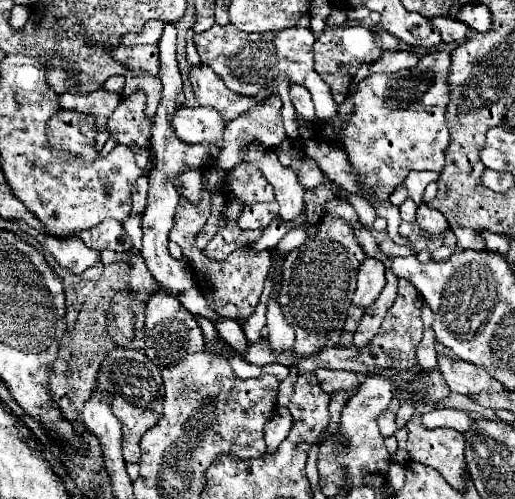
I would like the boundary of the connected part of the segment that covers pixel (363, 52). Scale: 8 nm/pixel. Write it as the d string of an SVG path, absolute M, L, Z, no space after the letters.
M336 26L336 28L326 28L322 32L322 36L314 42L314 66L316 66L316 72L322 76L322 80L330 86L336 104L342 104L346 100L348 84L350 84L352 76L356 74L356 70L366 62L378 60L380 52L382 50L376 44L374 34L368 28Z

